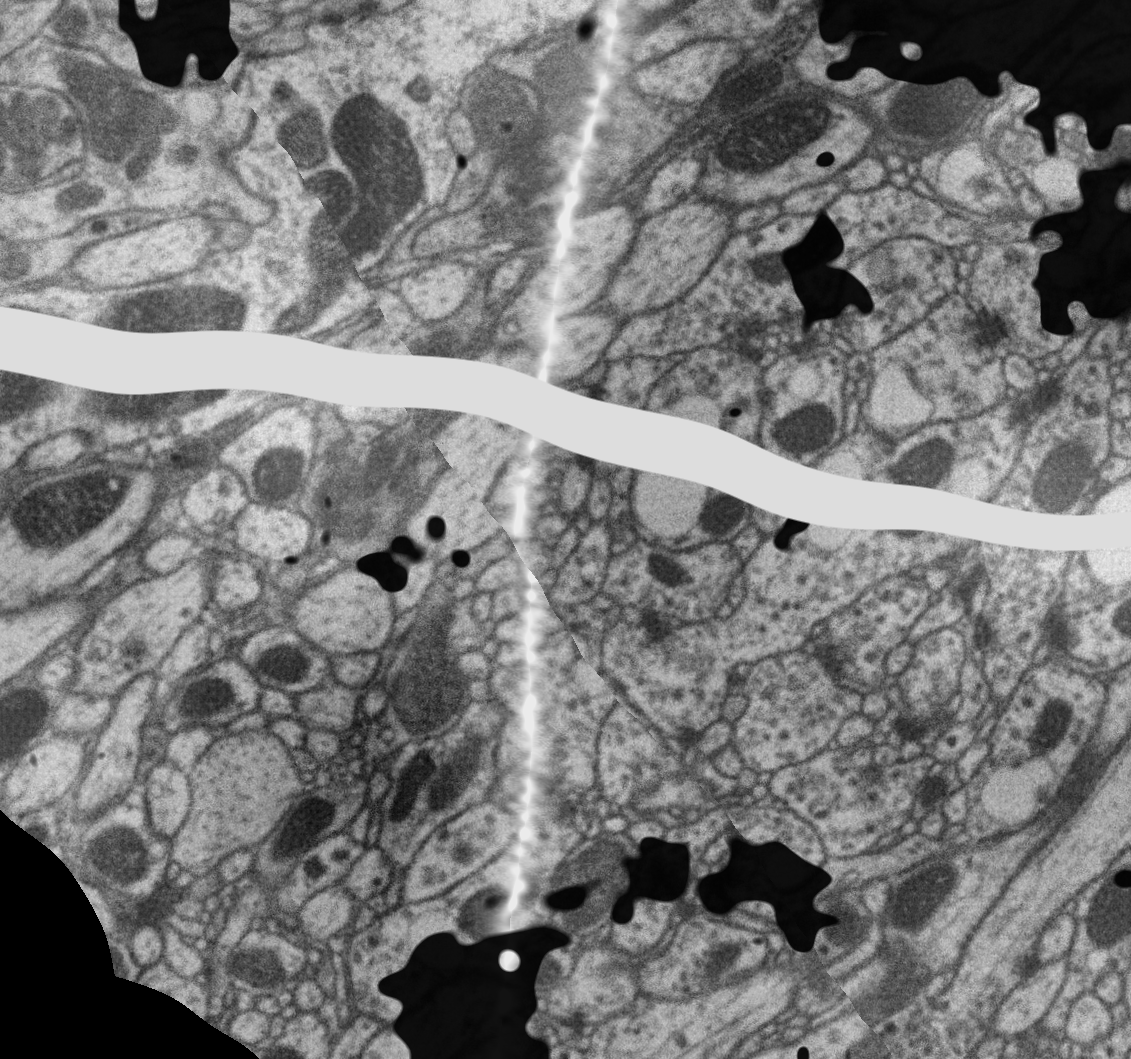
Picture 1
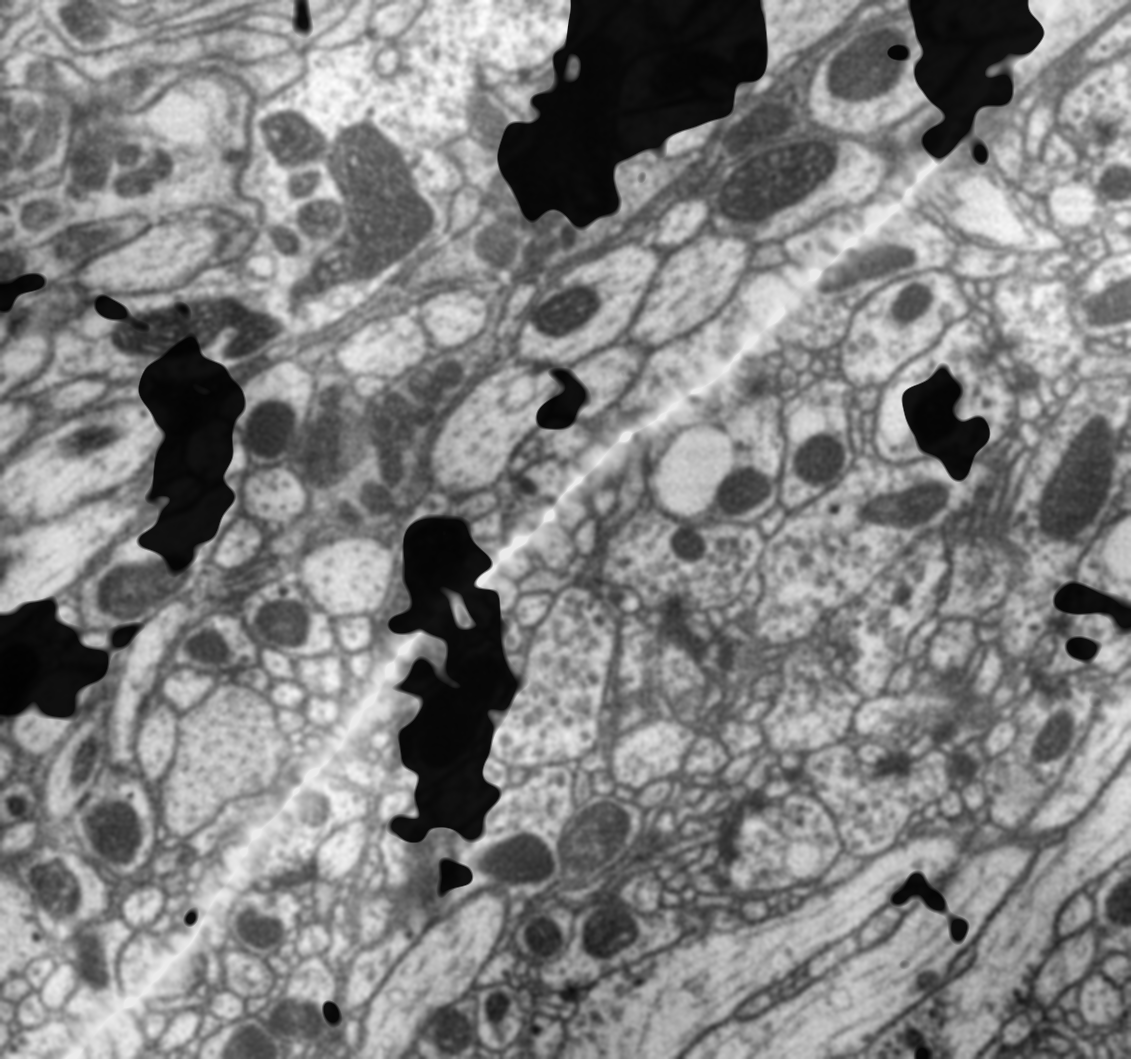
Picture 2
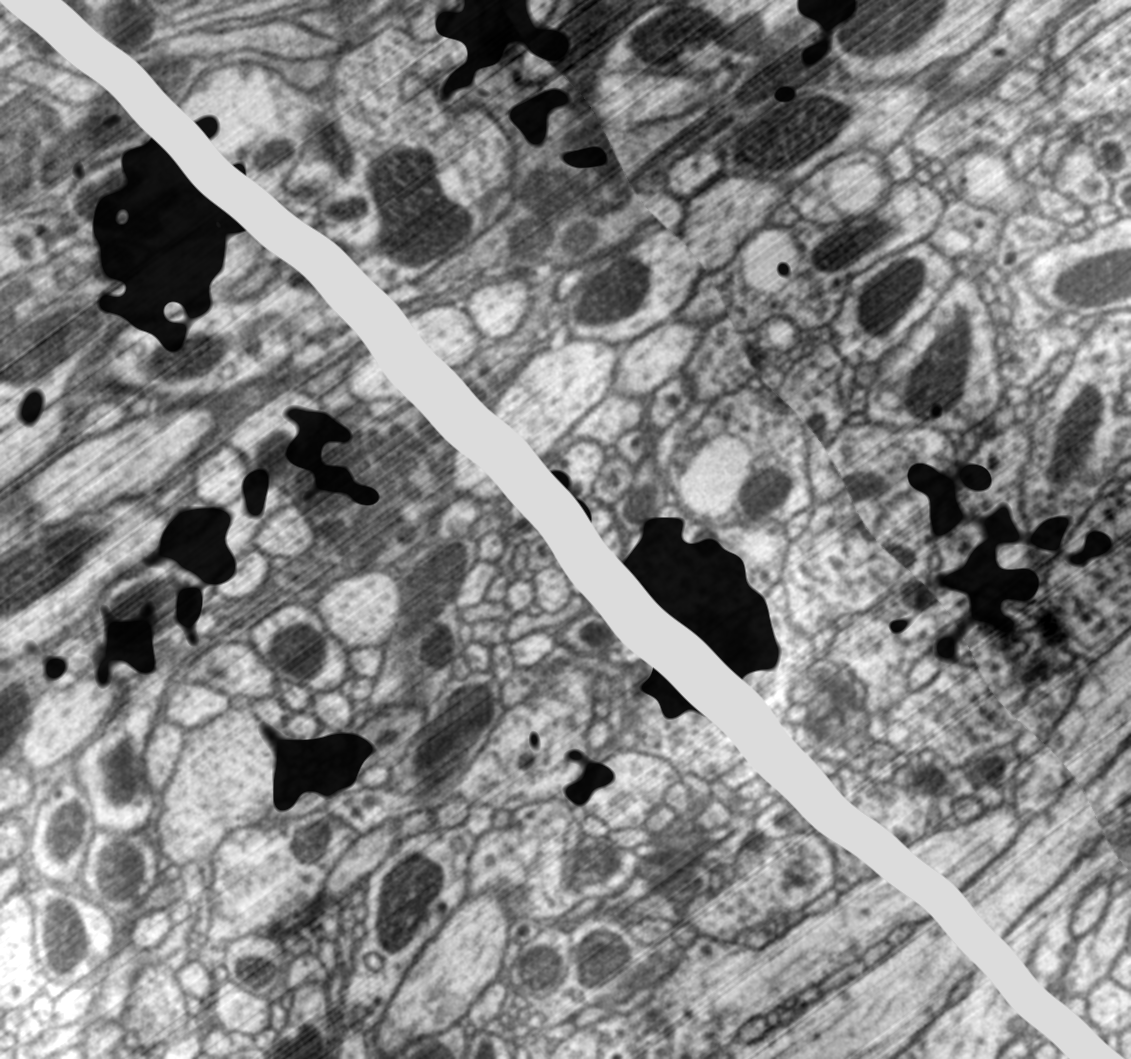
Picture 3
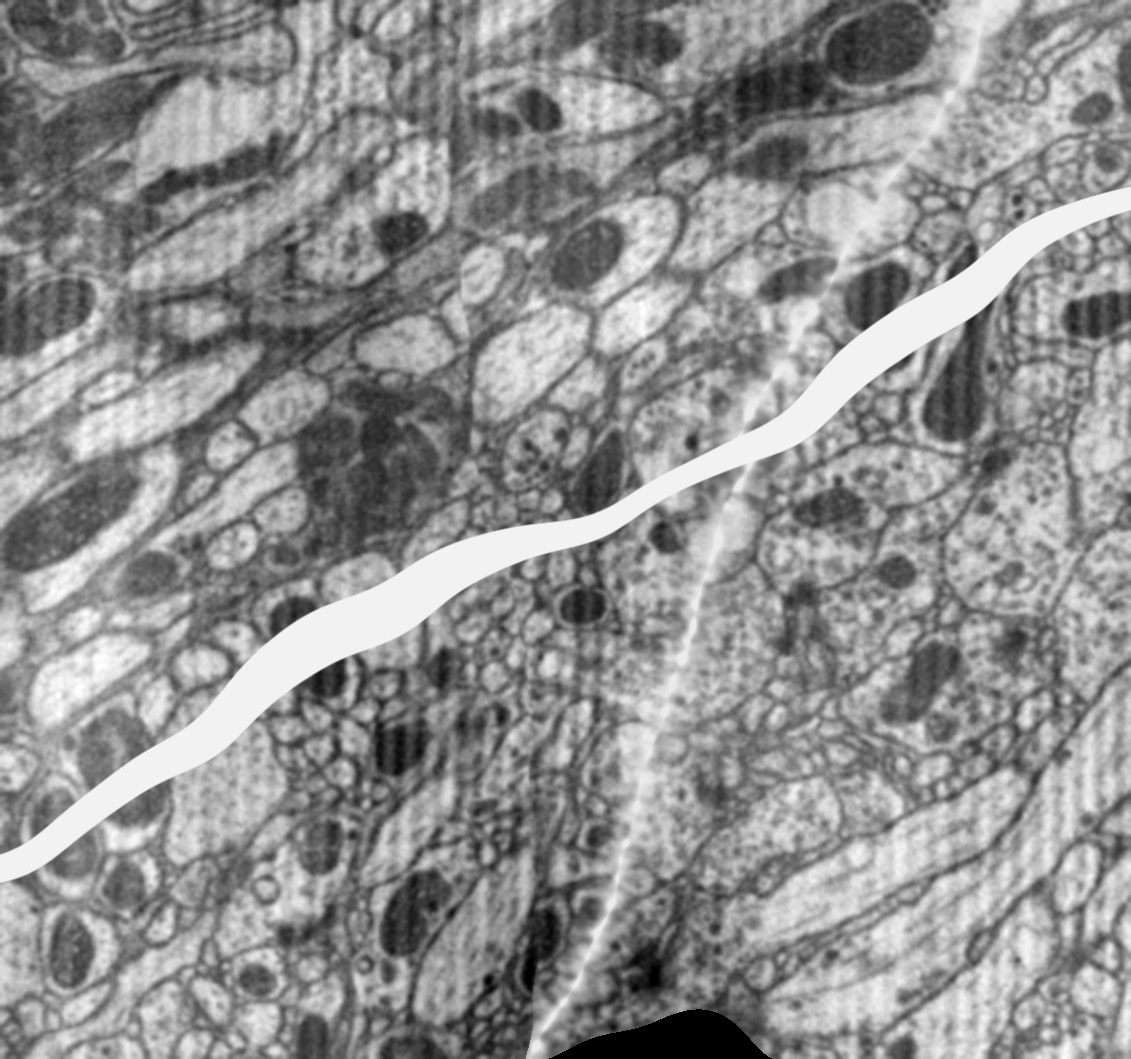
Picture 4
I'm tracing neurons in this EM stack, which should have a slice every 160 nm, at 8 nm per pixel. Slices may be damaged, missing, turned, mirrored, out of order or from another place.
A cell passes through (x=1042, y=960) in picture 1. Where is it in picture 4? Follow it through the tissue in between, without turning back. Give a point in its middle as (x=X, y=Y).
(x=1082, y=867)

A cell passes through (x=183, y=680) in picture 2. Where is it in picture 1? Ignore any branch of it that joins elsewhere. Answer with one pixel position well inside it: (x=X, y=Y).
(x=186, y=747)

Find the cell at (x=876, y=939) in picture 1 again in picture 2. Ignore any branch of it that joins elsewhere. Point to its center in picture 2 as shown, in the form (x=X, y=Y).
(x=884, y=923)

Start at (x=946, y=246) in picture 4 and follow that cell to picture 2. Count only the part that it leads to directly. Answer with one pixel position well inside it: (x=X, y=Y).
(x=973, y=262)

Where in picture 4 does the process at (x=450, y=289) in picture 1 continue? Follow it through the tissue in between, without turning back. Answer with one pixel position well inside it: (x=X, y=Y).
(x=470, y=278)

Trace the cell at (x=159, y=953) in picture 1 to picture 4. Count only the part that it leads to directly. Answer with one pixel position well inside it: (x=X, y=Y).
(x=164, y=927)

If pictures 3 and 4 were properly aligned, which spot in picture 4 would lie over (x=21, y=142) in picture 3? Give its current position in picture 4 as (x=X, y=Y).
(x=16, y=133)

